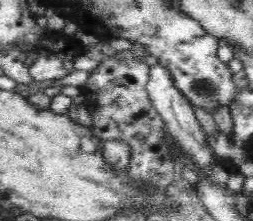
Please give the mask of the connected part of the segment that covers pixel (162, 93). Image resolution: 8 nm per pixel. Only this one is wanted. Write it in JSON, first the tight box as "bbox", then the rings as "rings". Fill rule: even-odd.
{"bbox":[146,63,215,170],"rings":[[[159,63],[150,68],[146,91],[151,99],[152,107],[161,115],[165,123],[167,134],[171,135],[178,142],[180,148],[193,158],[197,170],[215,164],[215,160],[213,160],[214,148],[211,148],[205,131],[199,121],[195,119],[192,104],[179,92],[168,70],[161,67]]]}

